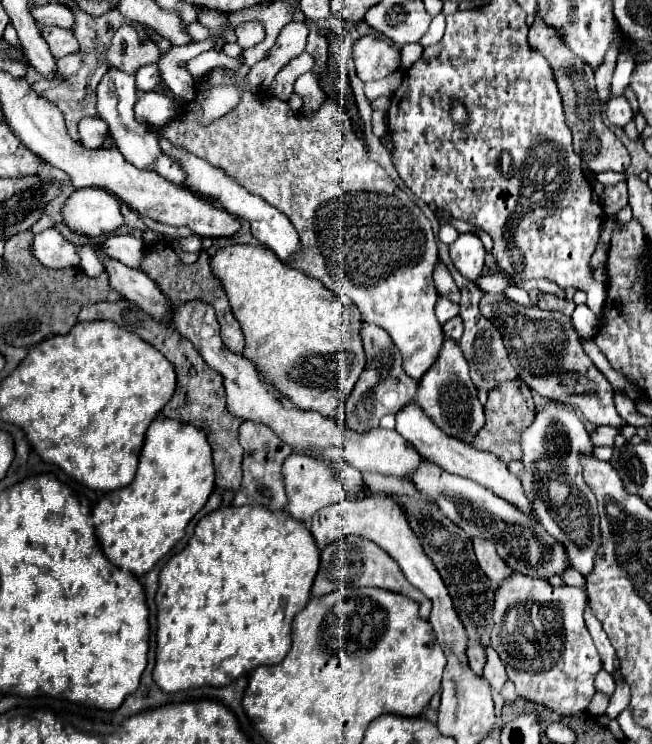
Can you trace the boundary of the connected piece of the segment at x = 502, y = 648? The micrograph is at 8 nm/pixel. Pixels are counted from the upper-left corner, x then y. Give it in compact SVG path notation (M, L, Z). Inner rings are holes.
M514 573L506 583L496 589L494 603L494 629L492 629L492 647L502 657L506 665L508 679L516 685L516 691L522 699L542 703L544 707L556 711L558 715L576 715L588 711L592 697L596 695L594 679L602 669L602 661L594 639L586 627L586 605L588 595L584 587L552 587L544 579L526 577Z

